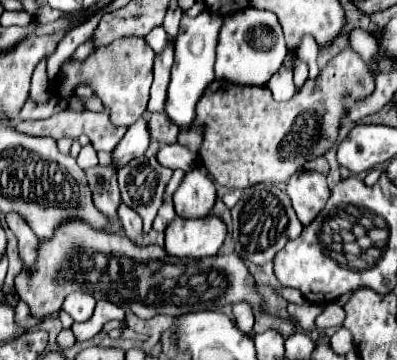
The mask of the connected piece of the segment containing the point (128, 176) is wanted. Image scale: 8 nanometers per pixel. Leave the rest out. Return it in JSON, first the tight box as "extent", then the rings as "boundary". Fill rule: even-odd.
{"extent":[118,143,172,233],"boundary":[[[154,143],[146,155],[130,161],[118,169],[118,183],[122,193],[122,203],[134,209],[144,219],[144,233],[150,231],[156,211],[164,203],[164,191],[172,177],[172,171],[158,165],[154,153],[160,149],[160,143]]]}

